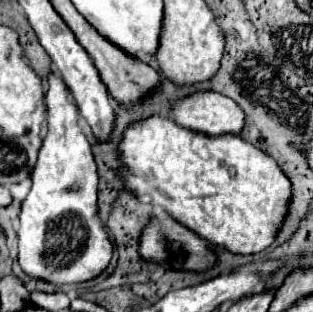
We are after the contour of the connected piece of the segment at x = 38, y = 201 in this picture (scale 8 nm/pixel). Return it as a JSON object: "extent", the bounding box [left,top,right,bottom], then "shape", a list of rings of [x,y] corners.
{"extent":[18,73,112,285],"shape":[[[50,73],[48,75],[48,93],[46,93],[46,107],[48,107],[48,135],[40,147],[38,163],[32,173],[32,189],[22,201],[22,213],[18,217],[20,227],[20,239],[18,239],[18,251],[20,251],[20,267],[24,273],[52,281],[56,285],[62,283],[82,283],[96,275],[100,275],[110,257],[112,257],[112,245],[102,229],[102,225],[96,219],[96,193],[98,193],[98,173],[96,163],[90,149],[90,139],[78,125],[78,109],[68,99],[66,85],[60,75]]]}

